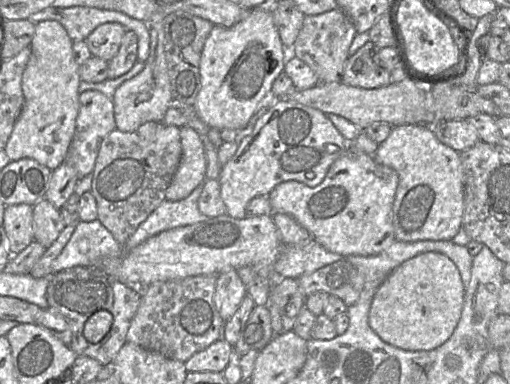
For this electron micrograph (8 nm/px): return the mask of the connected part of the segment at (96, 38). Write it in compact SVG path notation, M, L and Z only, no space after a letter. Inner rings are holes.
M104 23L96 27L85 42L92 56L109 62L118 53L125 32L120 23Z

